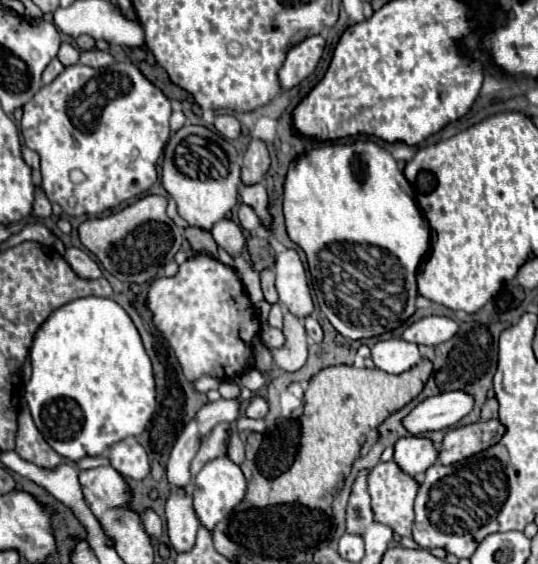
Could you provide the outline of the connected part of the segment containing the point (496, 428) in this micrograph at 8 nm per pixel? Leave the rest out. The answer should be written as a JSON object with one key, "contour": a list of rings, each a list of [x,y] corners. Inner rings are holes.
{"contour":[[[499,419],[479,421],[465,427],[453,427],[443,439],[439,461],[443,465],[451,465],[469,459],[471,455],[499,443],[499,435],[503,435],[503,431],[507,429],[503,427],[503,423],[499,423]]]}

